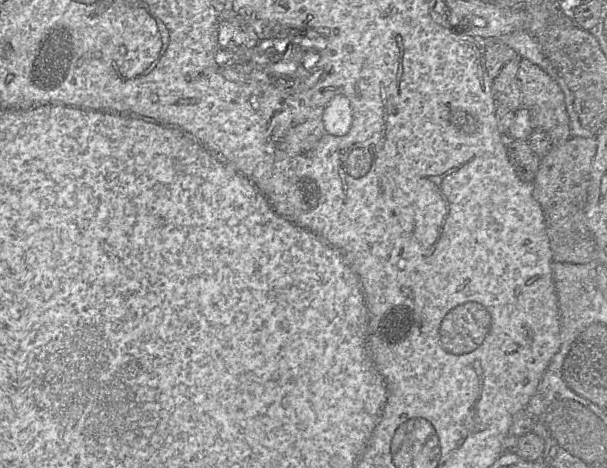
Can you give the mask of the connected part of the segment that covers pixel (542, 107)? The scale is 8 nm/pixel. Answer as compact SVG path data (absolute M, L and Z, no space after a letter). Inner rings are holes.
M523 58L519 62L518 79L522 92L522 104L530 112L534 129L548 133L553 146L565 143L571 134L565 96L561 87L538 65Z

